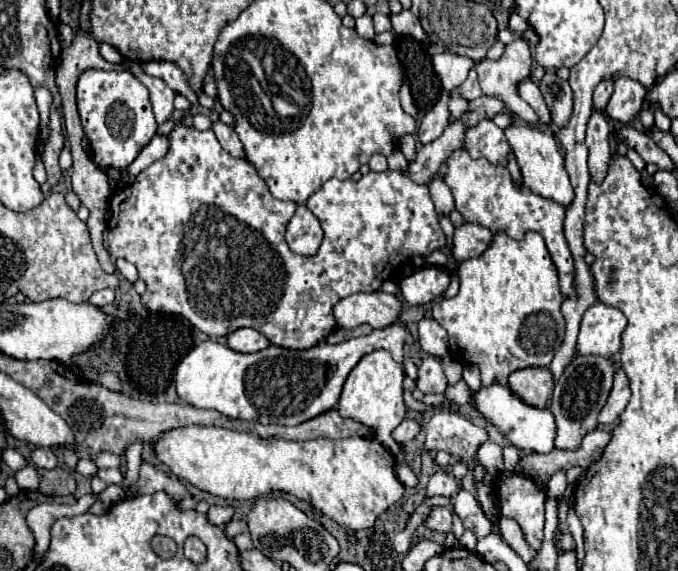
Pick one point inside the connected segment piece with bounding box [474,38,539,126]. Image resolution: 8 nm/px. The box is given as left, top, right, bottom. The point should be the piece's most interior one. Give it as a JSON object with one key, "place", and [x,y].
{"place":[501,77]}

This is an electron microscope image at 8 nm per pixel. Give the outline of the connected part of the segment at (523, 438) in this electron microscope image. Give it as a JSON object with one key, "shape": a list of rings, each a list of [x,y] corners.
{"shape":[[[488,386],[482,388],[476,396],[472,396],[476,408],[484,414],[484,418],[488,422],[492,422],[500,434],[504,434],[514,446],[518,446],[524,452],[538,452],[538,454],[546,454],[554,450],[554,438],[556,438],[556,424],[554,424],[554,416],[550,410],[540,410],[534,406],[524,404],[522,400],[518,400],[510,388],[506,386]]]}

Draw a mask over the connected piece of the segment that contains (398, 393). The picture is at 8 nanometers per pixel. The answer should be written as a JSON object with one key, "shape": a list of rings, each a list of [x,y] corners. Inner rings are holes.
{"shape":[[[374,350],[366,354],[356,368],[348,374],[344,382],[344,390],[338,402],[338,412],[344,418],[352,418],[362,426],[368,426],[374,432],[374,438],[394,456],[400,454],[400,444],[392,438],[392,430],[406,418],[406,404],[404,404],[404,372],[394,362],[388,350]]]}

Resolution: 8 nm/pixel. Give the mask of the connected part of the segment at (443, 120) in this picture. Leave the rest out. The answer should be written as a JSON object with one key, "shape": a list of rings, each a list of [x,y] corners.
{"shape":[[[444,90],[440,100],[436,102],[436,106],[432,106],[432,110],[428,110],[426,116],[422,118],[420,128],[418,128],[420,144],[428,144],[428,142],[436,140],[444,132],[444,128],[448,126],[448,120],[450,120],[448,100],[450,100],[450,92]]]}

